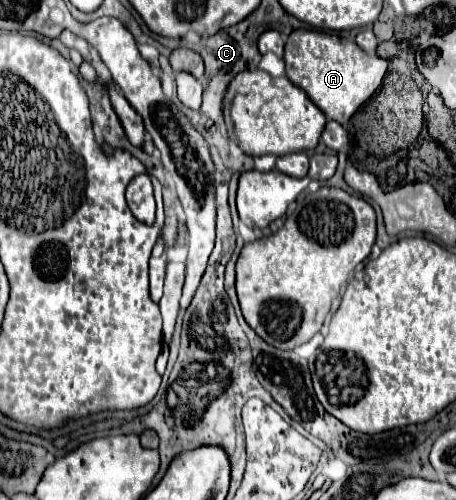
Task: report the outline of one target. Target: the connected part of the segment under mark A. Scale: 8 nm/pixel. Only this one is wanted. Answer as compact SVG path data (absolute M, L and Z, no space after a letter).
M297 29L285 43L287 77L301 87L327 119L348 123L351 115L379 89L388 69L388 61L365 53L355 41L325 35L319 31Z

